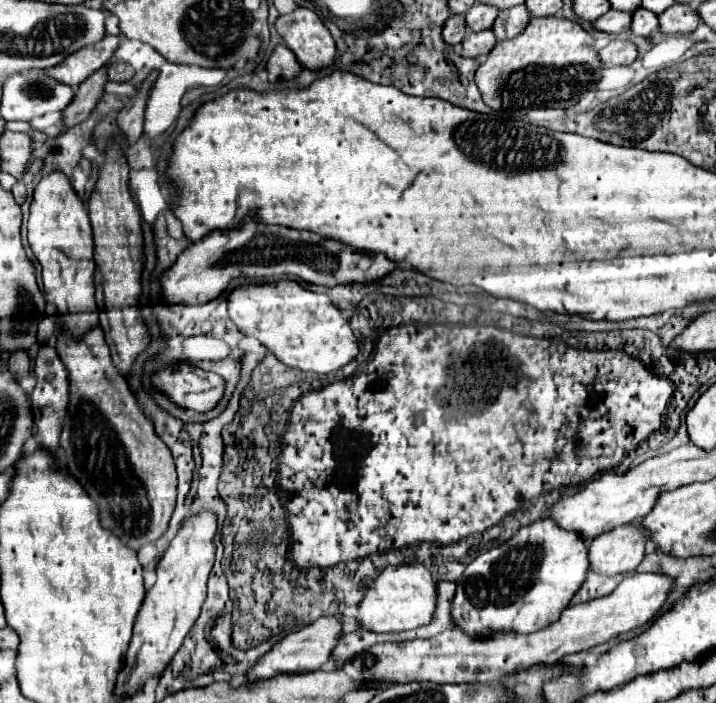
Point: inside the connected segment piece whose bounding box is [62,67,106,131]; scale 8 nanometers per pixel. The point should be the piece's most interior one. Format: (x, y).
(89, 91)

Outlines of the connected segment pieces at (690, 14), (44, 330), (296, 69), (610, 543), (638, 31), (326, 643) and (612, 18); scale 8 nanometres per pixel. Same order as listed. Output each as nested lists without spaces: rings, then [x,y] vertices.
[[[672,5],[664,13],[658,15],[660,31],[666,35],[676,33],[692,33],[698,27],[698,17],[692,5]]]
[[[44,319],[44,321],[40,323],[40,329],[38,329],[38,343],[40,343],[40,345],[42,345],[42,343],[48,343],[48,339],[54,335],[54,331],[56,331],[54,321],[52,321],[52,319]]]
[[[278,43],[266,63],[268,79],[294,79],[300,73],[300,63],[294,57],[294,53],[284,45]]]
[[[638,523],[596,537],[588,547],[590,571],[608,577],[634,571],[644,559],[646,541],[648,537],[644,537],[644,533],[640,535]]]
[[[642,7],[632,13],[630,31],[632,31],[634,35],[648,37],[648,35],[652,35],[656,29],[658,29],[658,25],[656,25],[656,15],[654,15],[654,13],[648,13],[648,11],[642,9]]]
[[[322,617],[320,621],[314,621],[312,625],[306,625],[298,631],[286,633],[278,643],[272,645],[268,653],[264,653],[246,673],[246,683],[256,683],[260,679],[272,679],[280,673],[306,673],[318,669],[326,659],[330,659],[330,653],[340,637],[340,619],[338,617]]]
[[[608,11],[600,19],[596,19],[592,23],[592,27],[596,31],[604,31],[604,33],[610,33],[610,35],[622,35],[622,33],[628,31],[628,21],[630,21],[630,13]]]

